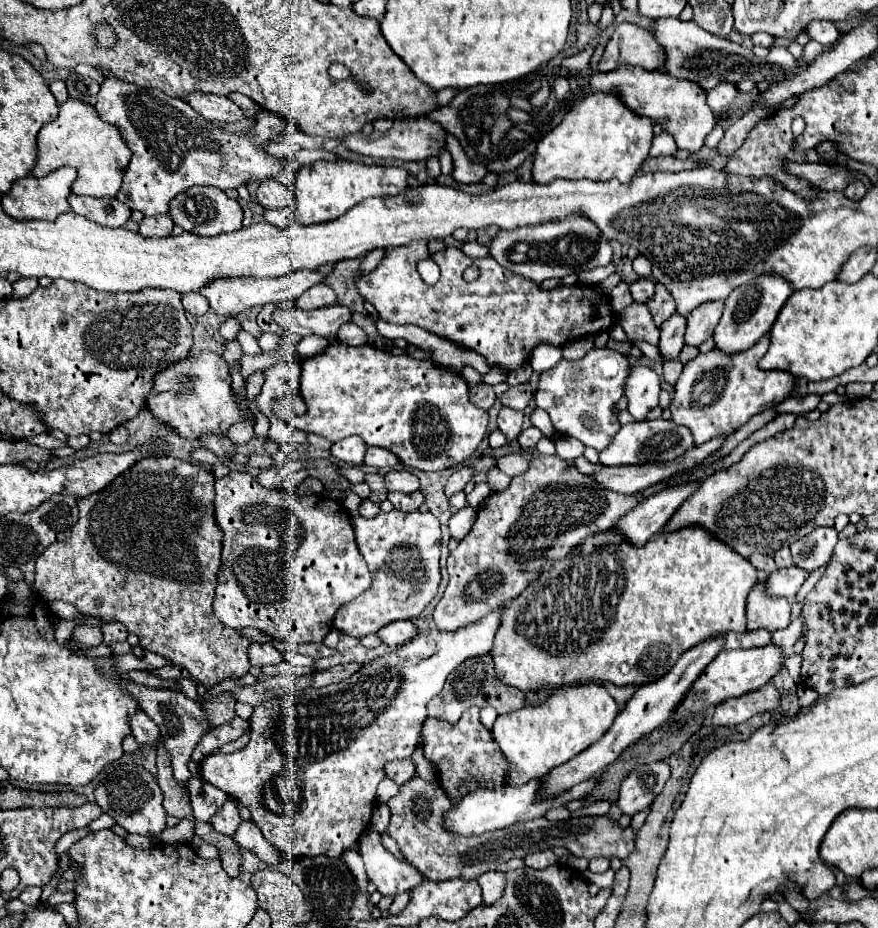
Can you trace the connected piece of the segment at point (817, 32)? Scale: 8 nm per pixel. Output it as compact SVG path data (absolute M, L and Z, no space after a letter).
M814 21L814 23L810 23L810 27L806 31L808 31L810 39L820 41L822 45L832 45L842 35L840 29L834 23L828 23L828 21Z

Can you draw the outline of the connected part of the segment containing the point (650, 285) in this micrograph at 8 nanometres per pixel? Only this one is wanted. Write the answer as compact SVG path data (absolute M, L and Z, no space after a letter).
M638 279L636 283L630 283L630 291L632 291L634 301L646 303L646 299L654 297L656 287L654 287L654 281L650 281L650 279Z

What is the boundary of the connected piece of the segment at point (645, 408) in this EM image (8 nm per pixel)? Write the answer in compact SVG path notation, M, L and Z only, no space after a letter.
M632 367L624 395L628 397L628 411L636 421L644 421L648 411L658 407L658 393L660 379L652 369Z

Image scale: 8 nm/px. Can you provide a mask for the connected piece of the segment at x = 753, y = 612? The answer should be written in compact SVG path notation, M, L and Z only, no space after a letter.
M756 581L746 599L748 631L768 629L776 631L790 625L790 603L786 597L772 597L766 593L764 581Z

